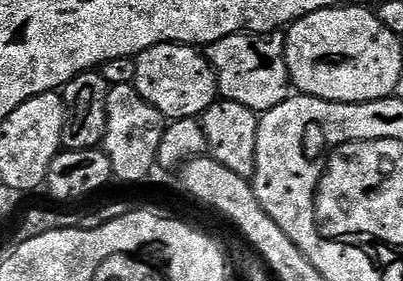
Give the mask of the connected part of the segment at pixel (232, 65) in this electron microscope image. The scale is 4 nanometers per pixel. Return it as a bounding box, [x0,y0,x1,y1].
[210,32,293,112]

